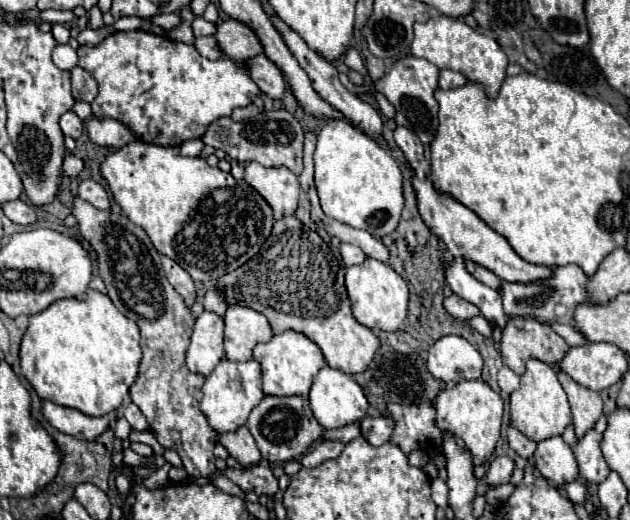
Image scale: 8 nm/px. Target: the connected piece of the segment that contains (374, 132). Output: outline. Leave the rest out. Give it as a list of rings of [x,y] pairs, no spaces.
[[[278,16],[276,18],[272,18],[272,22],[274,22],[274,26],[280,30],[280,34],[282,34],[282,38],[284,38],[284,42],[286,42],[286,46],[290,48],[290,52],[294,54],[294,58],[298,60],[298,64],[302,66],[302,70],[308,74],[308,78],[312,80],[312,88],[334,108],[334,110],[338,110],[344,118],[348,118],[358,130],[362,130],[364,134],[368,134],[370,138],[380,138],[382,136],[382,118],[380,118],[380,114],[378,114],[378,110],[376,108],[372,108],[368,102],[364,102],[364,100],[360,100],[358,96],[354,96],[354,94],[350,94],[342,84],[340,84],[340,80],[338,80],[338,72],[336,72],[336,68],[326,60],[326,58],[322,58],[318,52],[314,52],[294,30],[290,30]]]

